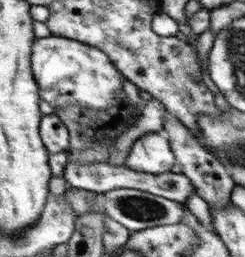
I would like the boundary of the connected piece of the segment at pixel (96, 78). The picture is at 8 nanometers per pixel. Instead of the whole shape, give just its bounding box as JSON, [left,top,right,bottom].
[32,35,128,113]

